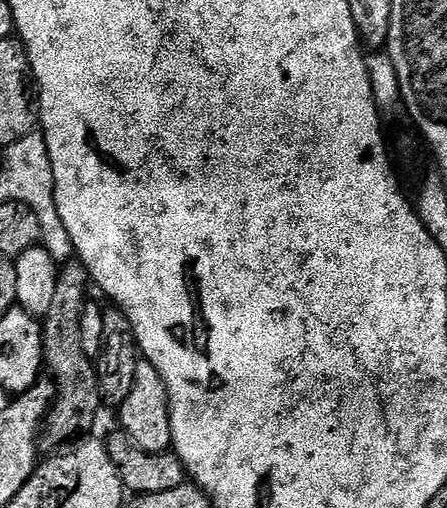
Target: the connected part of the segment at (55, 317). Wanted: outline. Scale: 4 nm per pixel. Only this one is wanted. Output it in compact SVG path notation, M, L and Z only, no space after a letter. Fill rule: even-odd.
M79 260L72 261L67 263L66 266L64 263L58 269L55 296L51 308L47 308L47 312L43 315L41 335L43 336L43 348L45 349L45 366L53 381L57 383L57 399L54 400L52 408L49 409L49 414L45 418L43 429L39 434L39 442L42 447L57 446L53 448L61 448L82 436L88 435L92 431L89 429L92 428L97 413L100 412L101 406L103 407L101 389L97 379L97 368L94 359L89 358L87 352L83 352L83 336L79 332L79 320L83 316L83 308L87 301L85 289L90 289L91 279L89 271L85 269L83 263Z

